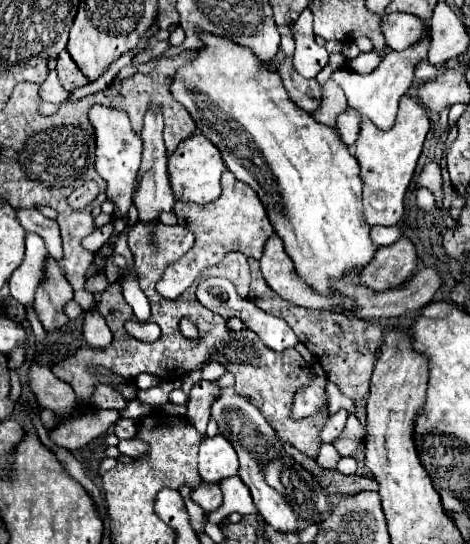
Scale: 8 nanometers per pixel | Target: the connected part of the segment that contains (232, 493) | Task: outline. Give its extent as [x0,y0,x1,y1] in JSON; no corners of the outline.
[208,476,256,524]

